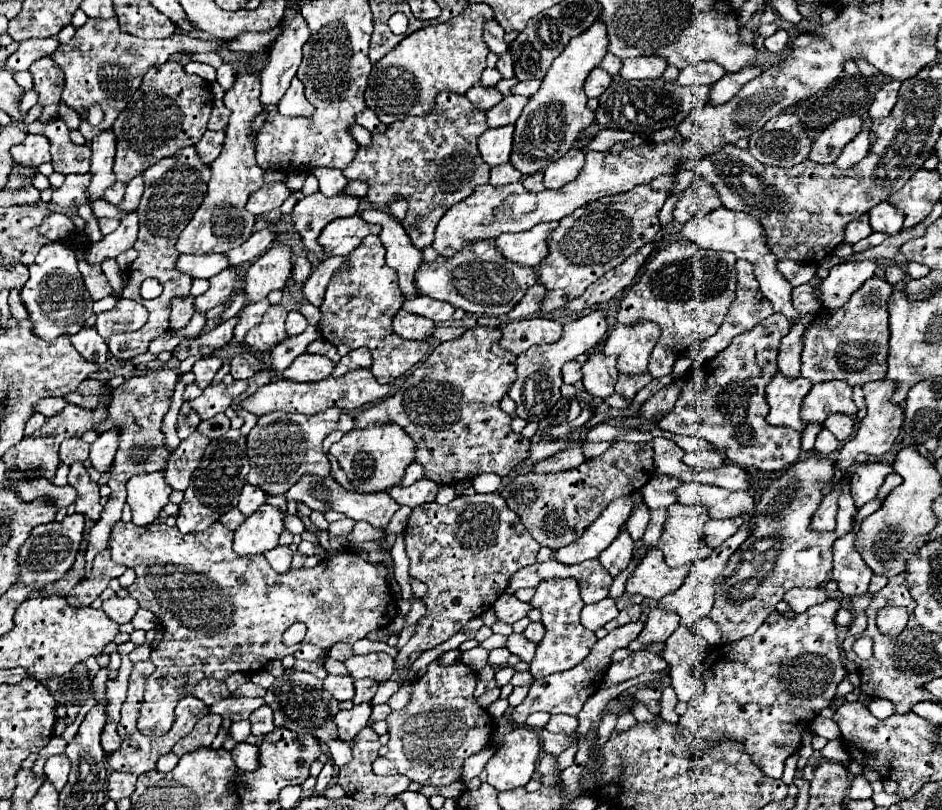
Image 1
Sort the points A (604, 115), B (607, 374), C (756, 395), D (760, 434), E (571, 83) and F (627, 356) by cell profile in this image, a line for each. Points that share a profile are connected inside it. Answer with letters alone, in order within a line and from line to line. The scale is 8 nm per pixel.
A
B
C D
E
F

